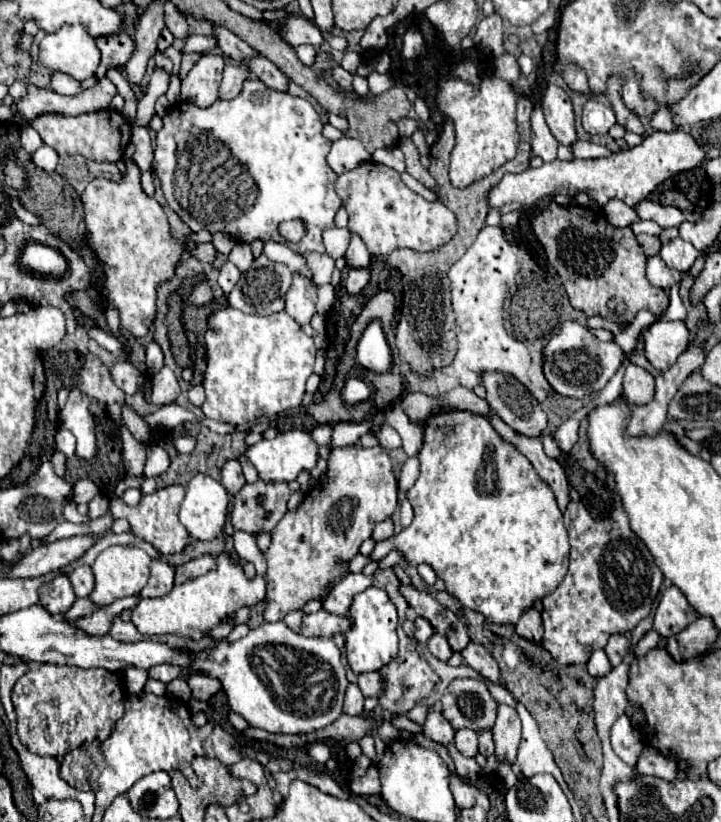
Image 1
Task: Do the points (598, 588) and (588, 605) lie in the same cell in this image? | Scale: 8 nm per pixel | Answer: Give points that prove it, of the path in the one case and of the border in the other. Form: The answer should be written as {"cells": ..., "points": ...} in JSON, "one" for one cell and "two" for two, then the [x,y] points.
{"cells":"one","points":[[595,603]]}

